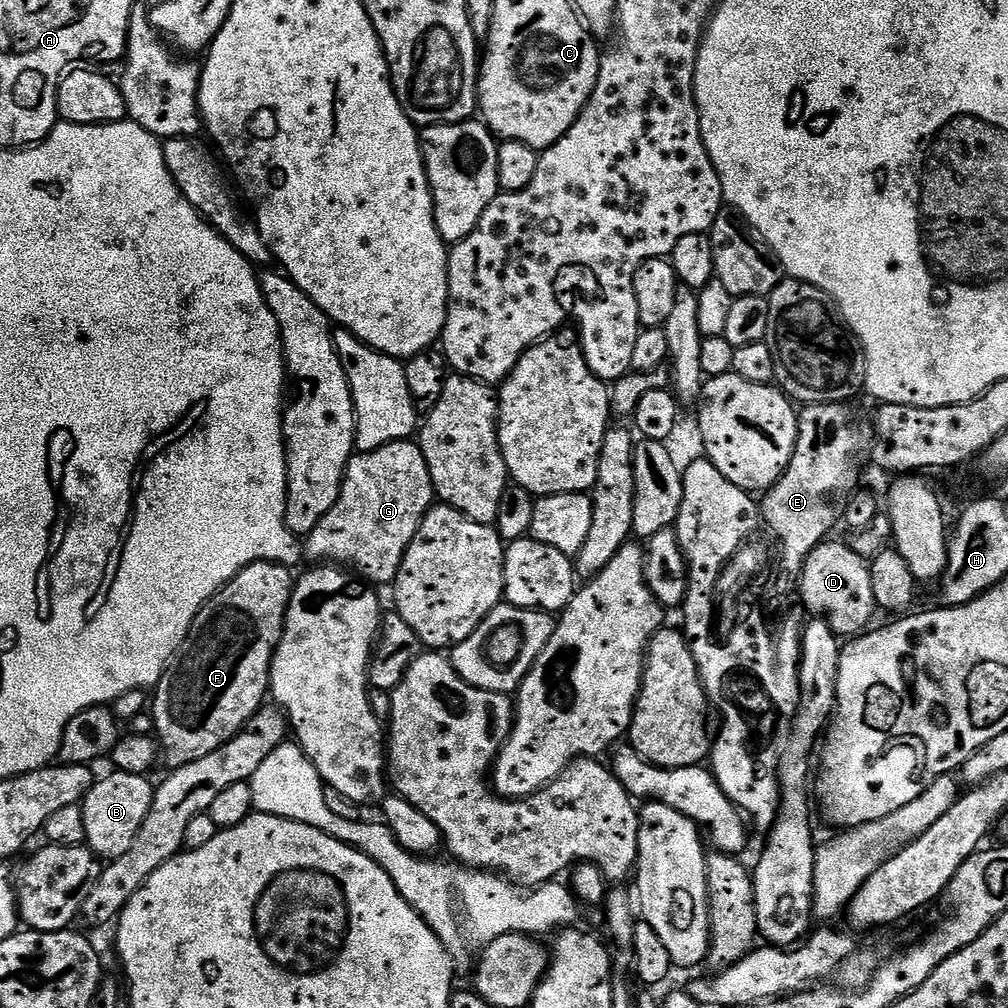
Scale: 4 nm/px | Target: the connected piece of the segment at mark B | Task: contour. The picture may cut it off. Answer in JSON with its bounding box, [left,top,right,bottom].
[82,770,154,862]

